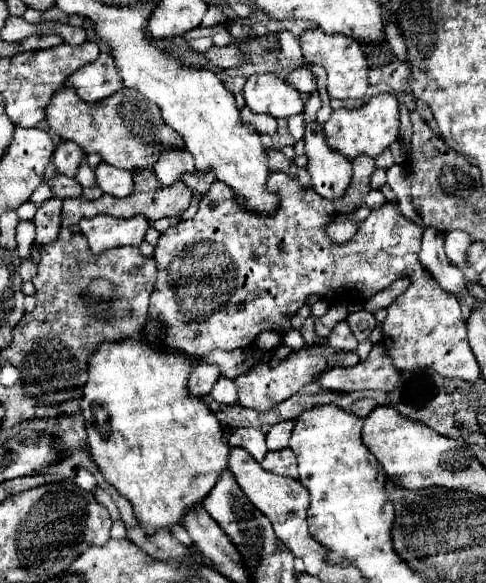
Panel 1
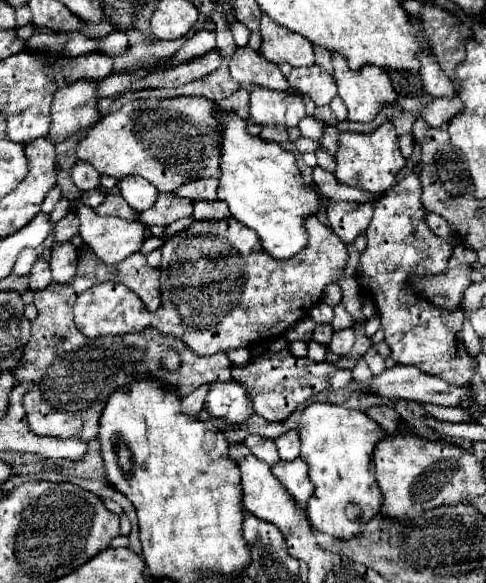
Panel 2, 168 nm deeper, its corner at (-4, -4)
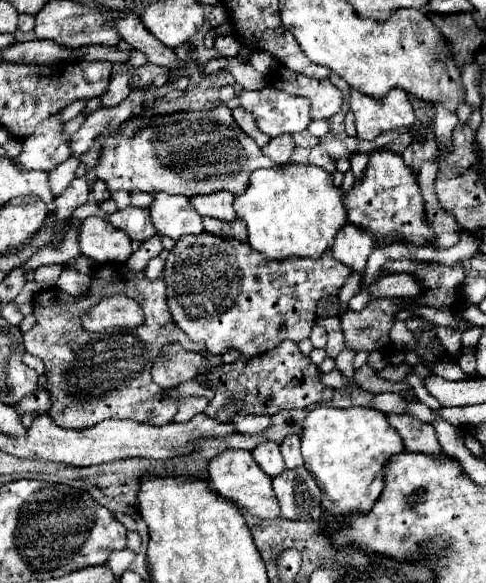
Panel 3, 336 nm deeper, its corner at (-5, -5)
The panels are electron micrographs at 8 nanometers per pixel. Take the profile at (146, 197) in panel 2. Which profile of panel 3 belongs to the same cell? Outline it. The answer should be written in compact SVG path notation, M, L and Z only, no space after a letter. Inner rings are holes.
M155 195L153 205L149 209L151 219L161 235L179 241L185 235L201 235L203 219L191 207L187 197L181 195Z

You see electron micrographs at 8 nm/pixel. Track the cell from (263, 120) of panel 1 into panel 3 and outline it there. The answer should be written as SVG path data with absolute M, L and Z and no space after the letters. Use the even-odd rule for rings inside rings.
M281 135L281 137L271 139L267 143L267 147L263 147L263 155L267 155L269 159L275 159L279 163L289 163L293 149L295 149L293 137L291 135Z

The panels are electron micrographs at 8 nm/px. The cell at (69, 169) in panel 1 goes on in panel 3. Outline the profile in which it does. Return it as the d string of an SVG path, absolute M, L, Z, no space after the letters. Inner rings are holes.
M97 179L97 181L95 181L91 197L93 197L93 201L95 201L97 205L101 205L101 203L103 203L103 201L107 201L107 199L111 199L111 193L107 191L107 187L105 187L105 183L103 183L101 179Z

